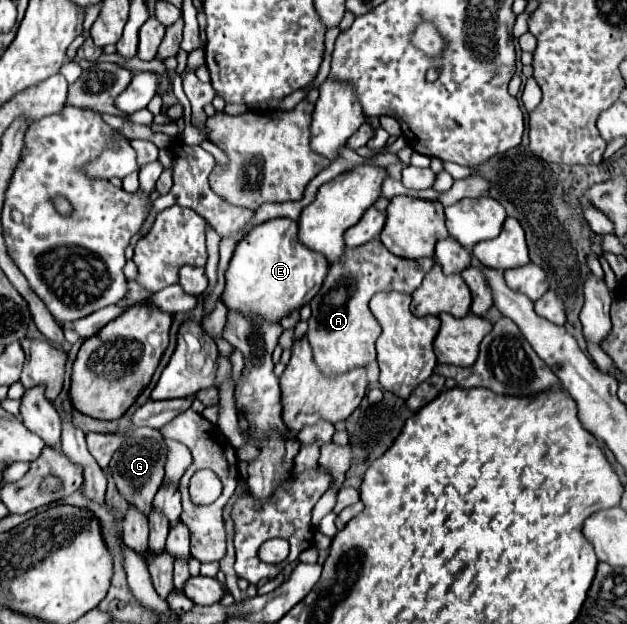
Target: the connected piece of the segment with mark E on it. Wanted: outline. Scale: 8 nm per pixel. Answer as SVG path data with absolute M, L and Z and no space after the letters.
M274 218L254 226L234 250L226 270L226 308L242 314L256 314L266 320L280 320L282 316L300 310L320 290L328 272L324 254L312 252L298 240L298 222L290 218Z

